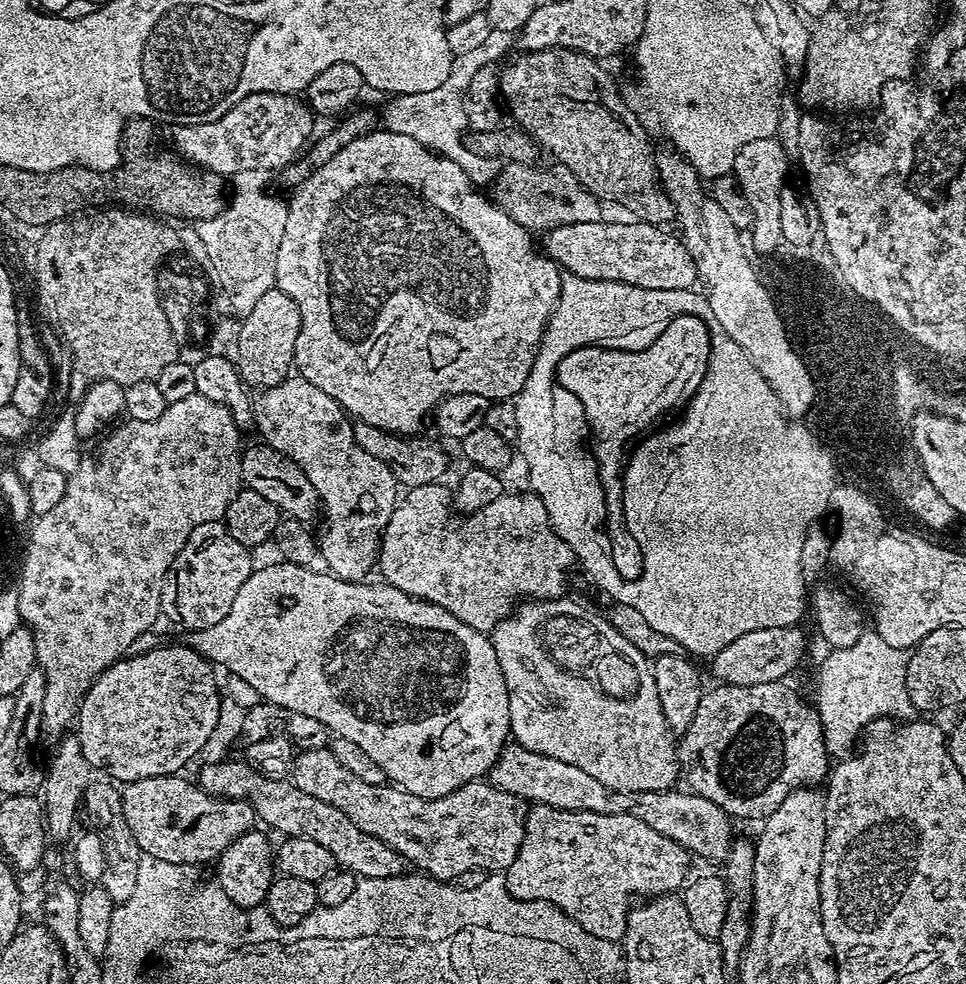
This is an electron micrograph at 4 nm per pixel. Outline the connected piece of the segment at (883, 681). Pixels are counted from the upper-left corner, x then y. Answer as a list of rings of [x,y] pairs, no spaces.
[[[875,630],[864,631],[852,646],[832,648],[829,653],[820,664],[814,707],[820,714],[824,744],[829,753],[844,758],[857,747],[862,733],[873,720],[895,718],[904,722],[913,715],[910,694],[906,694],[909,653],[890,646],[890,642],[885,642]]]

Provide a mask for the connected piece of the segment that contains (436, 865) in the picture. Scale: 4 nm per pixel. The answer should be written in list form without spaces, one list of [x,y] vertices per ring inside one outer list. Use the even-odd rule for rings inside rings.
[[[331,747],[297,751],[292,757],[290,779],[302,790],[306,790],[306,794],[314,794],[314,798],[322,798],[322,802],[338,806],[338,810],[342,810],[342,814],[346,814],[346,818],[350,818],[350,822],[358,826],[358,830],[366,830],[366,834],[382,838],[388,846],[398,850],[398,854],[402,854],[413,869],[431,876],[433,880],[452,882],[466,870],[479,867],[487,870],[507,870],[510,862],[514,862],[518,846],[522,844],[524,837],[524,820],[528,817],[529,805],[522,797],[487,782],[461,784],[442,798],[418,798],[406,789],[395,787],[388,782],[364,782],[362,778],[358,778],[358,774],[346,770],[346,766],[338,762]]]

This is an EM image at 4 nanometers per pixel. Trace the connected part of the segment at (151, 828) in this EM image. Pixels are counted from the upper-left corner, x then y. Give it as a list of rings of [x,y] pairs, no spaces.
[[[173,774],[127,781],[120,793],[126,826],[130,826],[143,855],[175,864],[211,865],[226,846],[257,823],[256,809],[245,800],[211,796],[199,783],[191,784],[182,777]]]

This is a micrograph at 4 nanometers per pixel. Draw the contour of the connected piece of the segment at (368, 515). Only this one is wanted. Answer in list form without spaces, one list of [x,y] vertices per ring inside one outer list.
[[[289,378],[283,380],[278,386],[273,388],[263,389],[255,397],[254,400],[254,424],[258,429],[260,427],[259,439],[270,445],[274,450],[278,450],[282,454],[286,454],[300,469],[306,474],[306,478],[310,478],[310,482],[314,486],[316,495],[320,498],[320,508],[322,509],[322,516],[324,512],[324,529],[319,529],[318,532],[318,556],[322,561],[324,560],[323,567],[327,569],[331,575],[335,576],[337,580],[355,580],[357,582],[363,581],[364,576],[368,571],[375,569],[378,564],[378,553],[380,551],[380,537],[384,534],[384,528],[390,522],[390,514],[395,510],[398,503],[398,485],[394,474],[386,465],[380,460],[374,458],[374,454],[366,454],[366,450],[362,450],[362,446],[356,444],[356,434],[351,427],[347,428],[346,425],[340,424],[346,420],[346,413],[340,407],[338,402],[334,402],[334,398],[330,398],[330,394],[322,394],[322,390],[318,390],[318,386],[314,386],[310,382],[306,382],[303,378]]]

